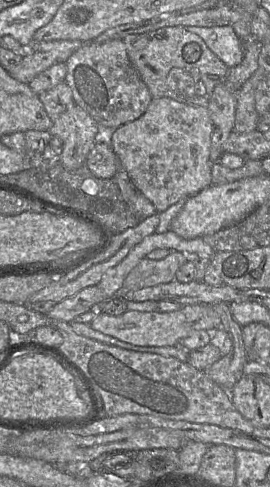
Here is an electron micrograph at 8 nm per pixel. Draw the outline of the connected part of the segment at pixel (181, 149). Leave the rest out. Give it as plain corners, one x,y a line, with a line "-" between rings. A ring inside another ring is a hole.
168,97
153,98
139,119
113,131
111,147
119,159
119,169
127,172
136,189
153,203
158,213
161,213
180,199
194,196
212,185
212,132
213,125
206,106
192,106

